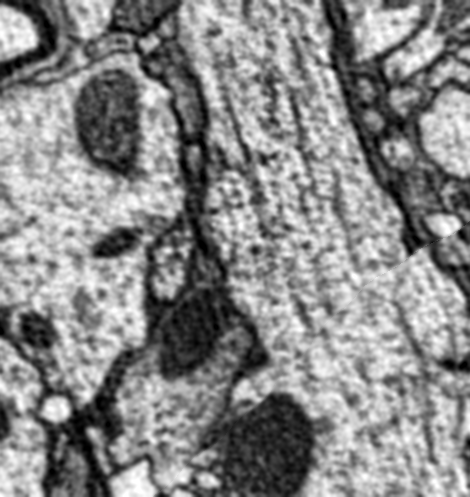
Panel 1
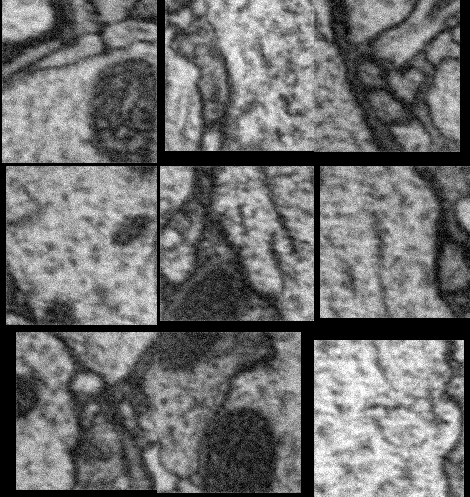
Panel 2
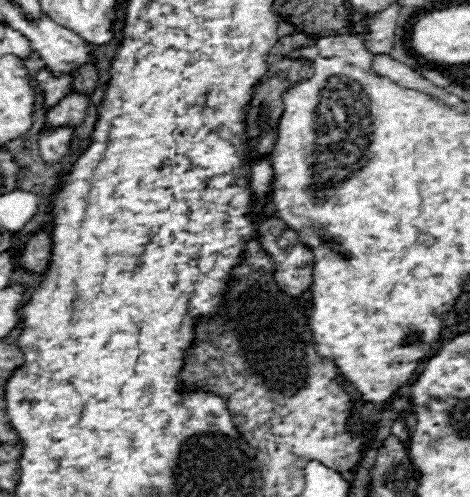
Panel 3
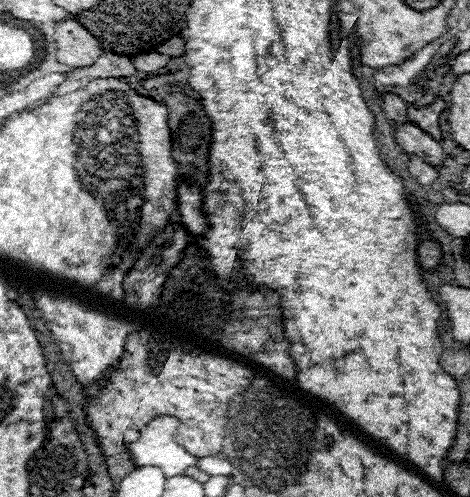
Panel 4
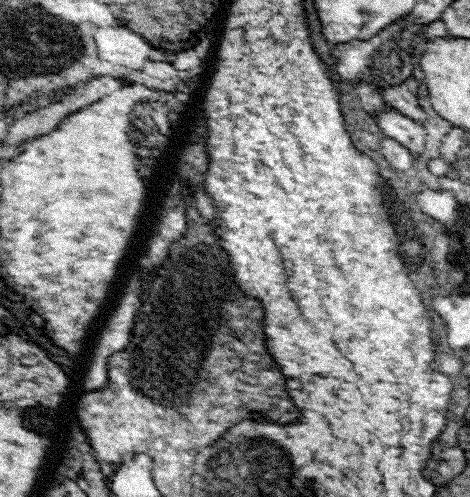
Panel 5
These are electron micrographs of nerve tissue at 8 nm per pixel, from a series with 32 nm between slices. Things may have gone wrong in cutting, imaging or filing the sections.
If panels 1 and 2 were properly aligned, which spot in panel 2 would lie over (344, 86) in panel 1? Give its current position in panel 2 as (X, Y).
(346, 63)

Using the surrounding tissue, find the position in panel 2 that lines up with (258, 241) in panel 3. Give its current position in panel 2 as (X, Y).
(210, 221)

